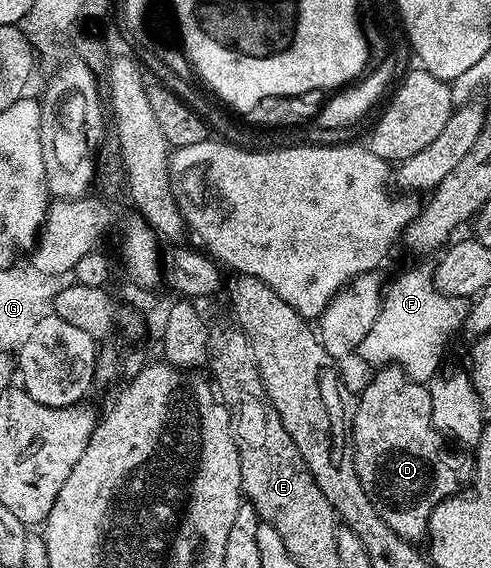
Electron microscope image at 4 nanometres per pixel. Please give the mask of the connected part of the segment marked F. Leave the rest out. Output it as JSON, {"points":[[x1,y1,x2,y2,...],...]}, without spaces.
{"points":[[407,271,395,280,390,280,382,298,379,316,369,329,368,335,358,349,358,354,370,365,394,365,403,370,408,379,415,383,430,384,440,374,439,362,443,359,443,346,447,343,447,335,464,326,467,307,462,298,447,296,439,292,432,283,432,276,426,271]]}

